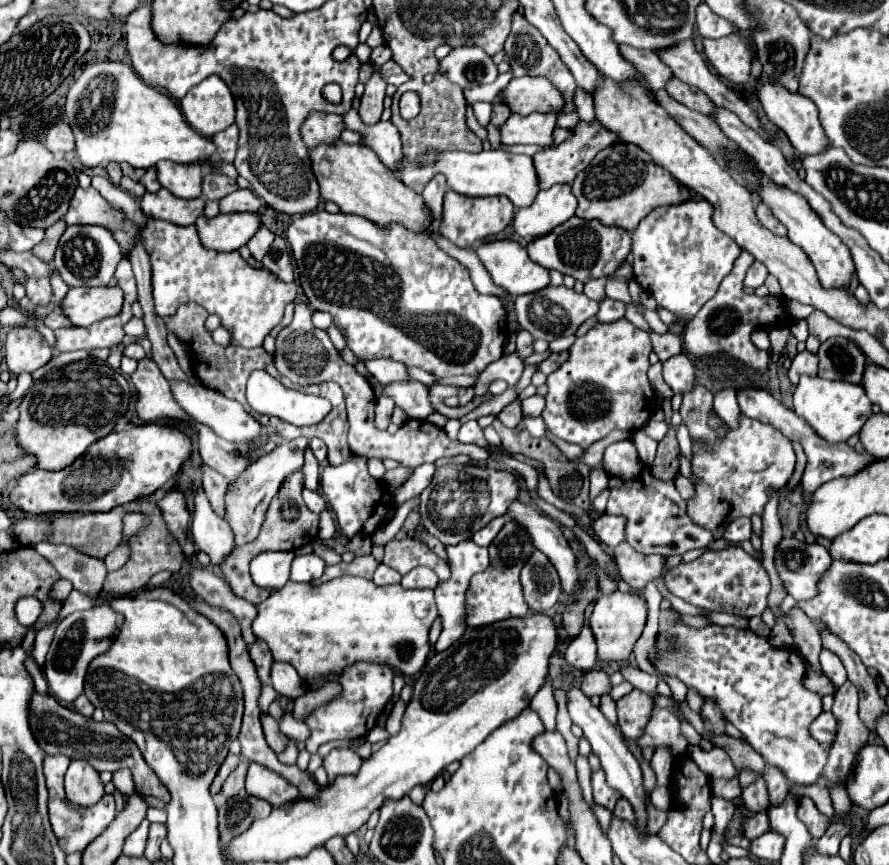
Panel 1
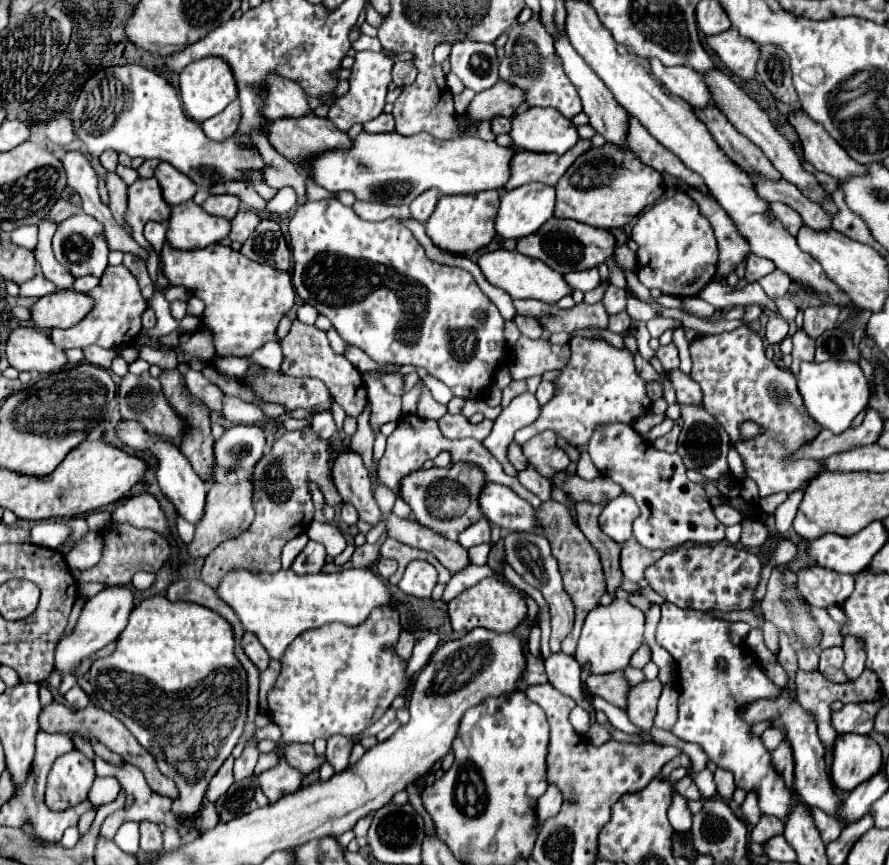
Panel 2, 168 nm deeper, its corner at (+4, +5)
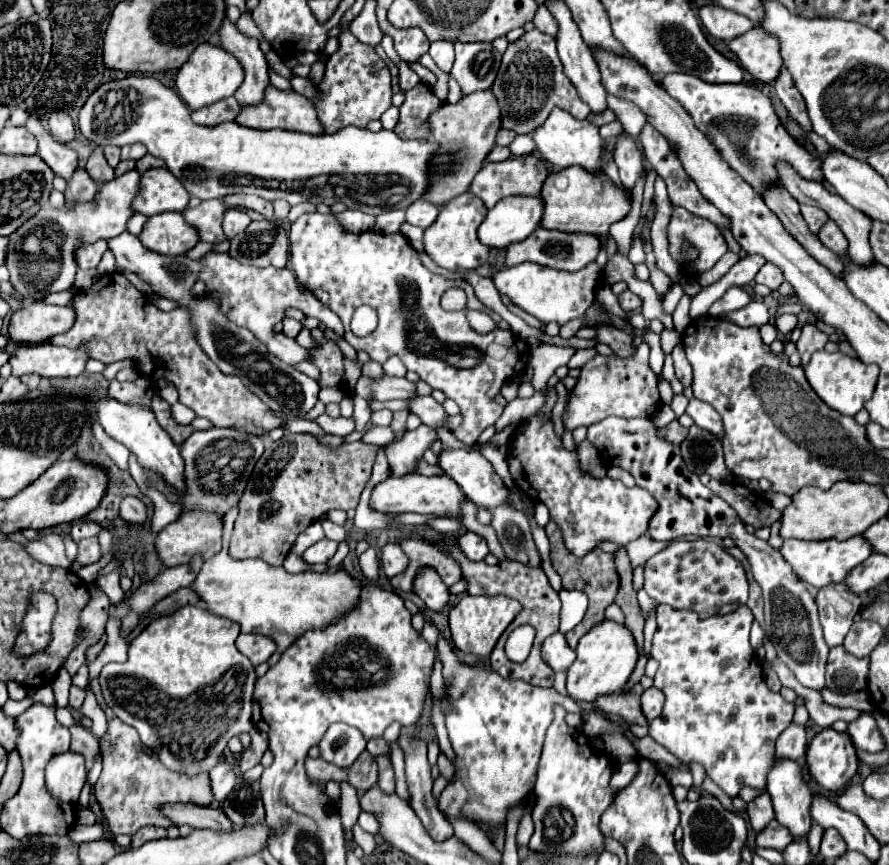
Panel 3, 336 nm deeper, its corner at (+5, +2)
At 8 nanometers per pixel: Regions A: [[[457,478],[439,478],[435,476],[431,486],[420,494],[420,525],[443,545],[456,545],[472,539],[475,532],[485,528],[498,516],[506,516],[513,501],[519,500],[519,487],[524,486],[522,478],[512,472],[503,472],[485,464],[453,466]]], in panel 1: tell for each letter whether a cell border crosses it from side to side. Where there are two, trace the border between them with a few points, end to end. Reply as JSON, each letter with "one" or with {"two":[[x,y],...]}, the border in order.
{"A":"one"}

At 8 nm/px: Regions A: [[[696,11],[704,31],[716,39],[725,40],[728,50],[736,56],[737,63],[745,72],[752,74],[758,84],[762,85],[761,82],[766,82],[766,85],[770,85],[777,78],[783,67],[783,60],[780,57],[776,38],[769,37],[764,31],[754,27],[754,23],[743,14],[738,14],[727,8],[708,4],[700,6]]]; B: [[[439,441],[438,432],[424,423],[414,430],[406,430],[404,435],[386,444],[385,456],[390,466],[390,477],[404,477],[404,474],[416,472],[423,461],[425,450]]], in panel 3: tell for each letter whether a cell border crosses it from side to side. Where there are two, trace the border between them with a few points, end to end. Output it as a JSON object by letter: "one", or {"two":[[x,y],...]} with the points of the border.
{"A":{"two":[[753,27],[739,35],[726,41]]},"B":"one"}

